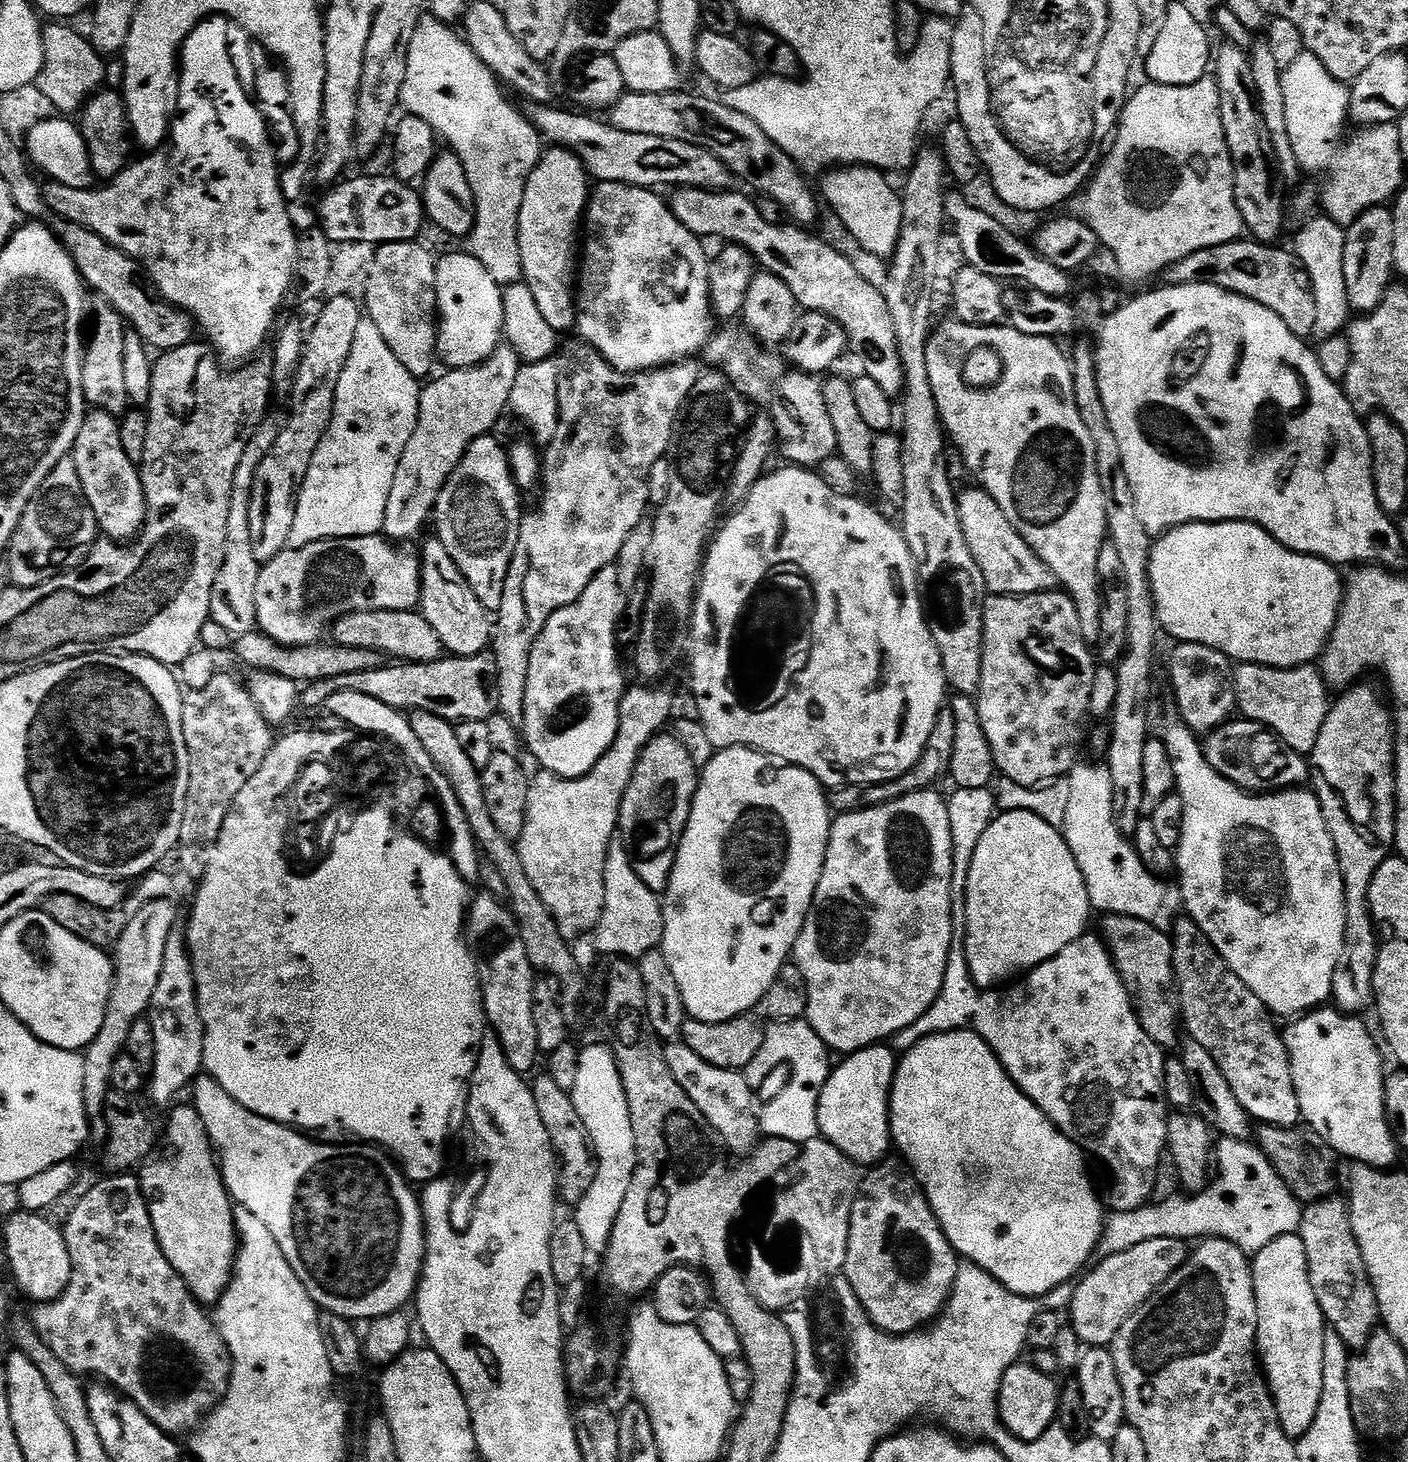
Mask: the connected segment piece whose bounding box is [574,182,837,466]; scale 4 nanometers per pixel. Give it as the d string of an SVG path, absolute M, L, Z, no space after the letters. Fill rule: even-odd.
M600 182L591 189L586 209L586 231L582 236L582 259L578 264L578 291L574 296L576 302L575 327L577 329L580 328L580 332L578 332L579 339L583 340L585 344L588 344L598 354L602 354L602 358L606 362L610 362L610 366L614 366L619 372L650 372L654 368L666 368L669 364L678 364L681 360L699 357L699 352L705 347L704 356L712 363L709 365L713 369L722 370L729 384L735 386L744 395L745 400L753 405L761 404L764 407L761 409L763 409L776 427L779 455L784 455L788 459L785 461L789 465L818 466L822 462L826 462L826 458L837 455L834 425L830 422L829 411L826 410L826 403L823 401L821 381L815 375L789 370L786 367L785 361L777 353L777 357L772 353L775 351L769 350L765 345L761 344L744 326L739 326L740 328L724 326L721 332L714 333L708 340L708 331L712 328L712 320L714 321L712 299L710 298L710 284L708 282L710 256L704 253L704 248L700 245L703 244L701 237L694 236L690 230L686 230L686 226L682 226L682 222L678 222L678 218L672 213L671 207L665 201L663 204L656 195L655 191L646 188L636 188L633 184L606 184Z

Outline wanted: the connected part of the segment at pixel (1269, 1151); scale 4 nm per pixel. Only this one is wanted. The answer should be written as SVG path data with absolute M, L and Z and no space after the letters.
M1260 1124L1255 1129L1254 1140L1281 1176L1282 1182L1302 1205L1307 1206L1316 1200L1326 1200L1337 1191L1338 1157L1314 1129L1307 1126L1283 1128L1273 1124Z

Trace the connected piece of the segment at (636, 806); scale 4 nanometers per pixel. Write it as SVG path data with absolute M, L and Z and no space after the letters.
M658 734L646 746L646 750L638 758L638 766L630 778L630 786L622 798L620 807L620 823L618 825L618 836L622 841L624 849L632 857L632 865L650 886L650 890L662 894L668 889L668 879L672 873L672 867L676 861L676 850L680 847L680 839L686 830L686 822L690 818L692 803L696 797L696 785L698 783L698 766L692 760L688 748L676 739L672 734Z

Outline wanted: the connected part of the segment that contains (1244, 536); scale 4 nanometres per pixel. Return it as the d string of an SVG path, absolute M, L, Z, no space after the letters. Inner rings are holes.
M1184 524L1181 528L1171 528L1152 545L1152 557L1148 573L1152 583L1152 593L1156 599L1156 618L1161 629L1173 636L1173 641L1186 644L1201 644L1223 652L1229 661L1242 664L1261 664L1271 668L1302 668L1319 661L1324 648L1328 645L1330 634L1336 625L1340 606L1344 602L1345 581L1340 580L1341 569L1335 564L1317 556L1307 556L1301 552L1291 552L1286 547L1278 546L1273 539L1254 534L1256 528L1244 528L1244 524L1227 524L1224 528L1191 528Z

